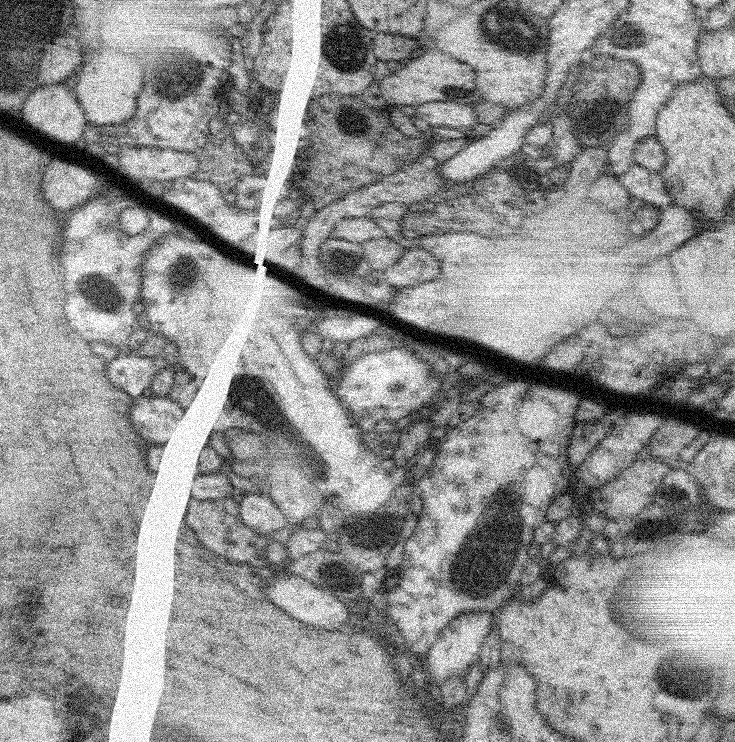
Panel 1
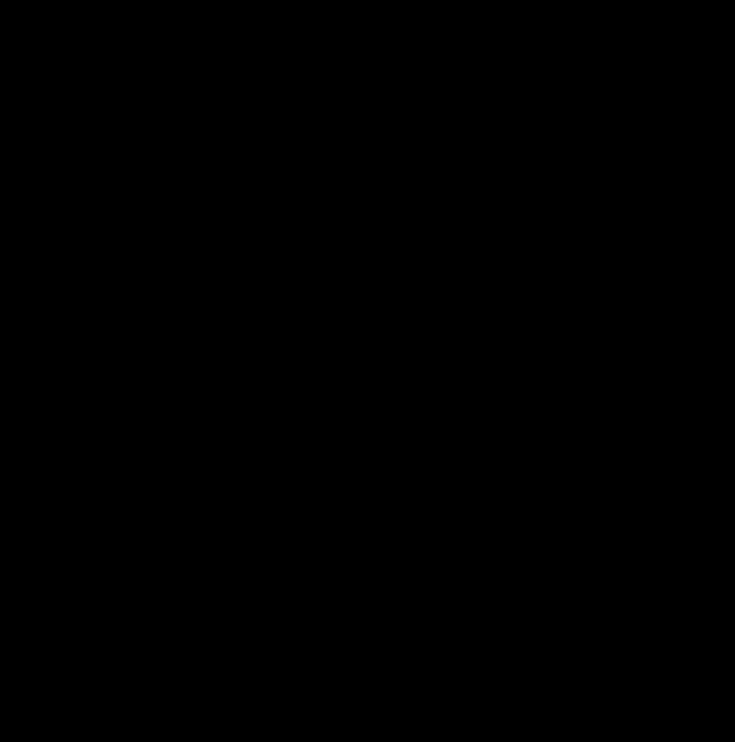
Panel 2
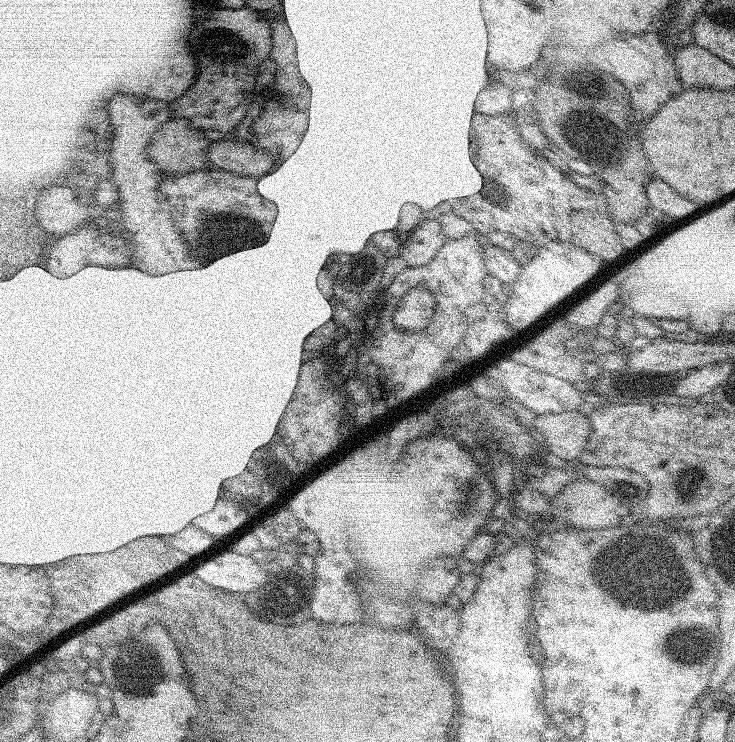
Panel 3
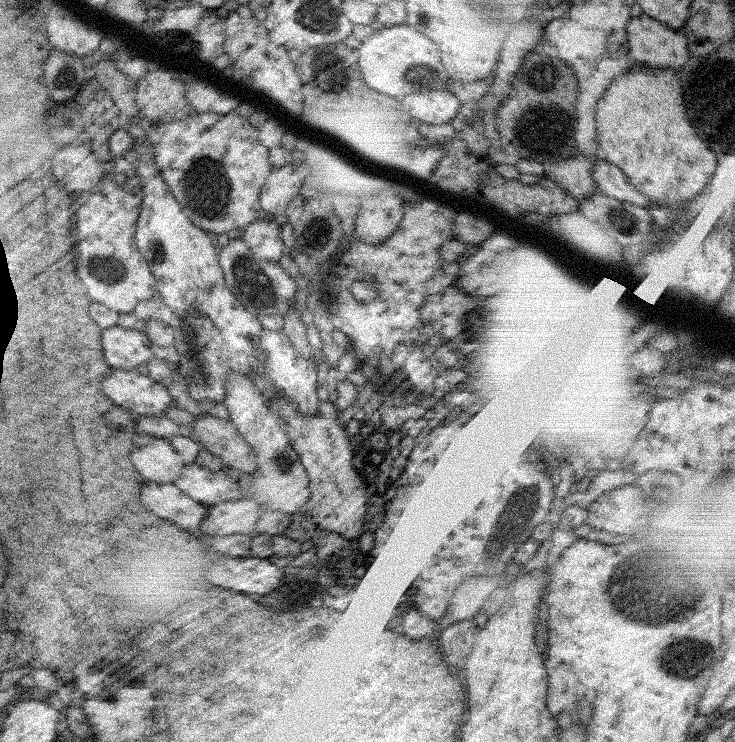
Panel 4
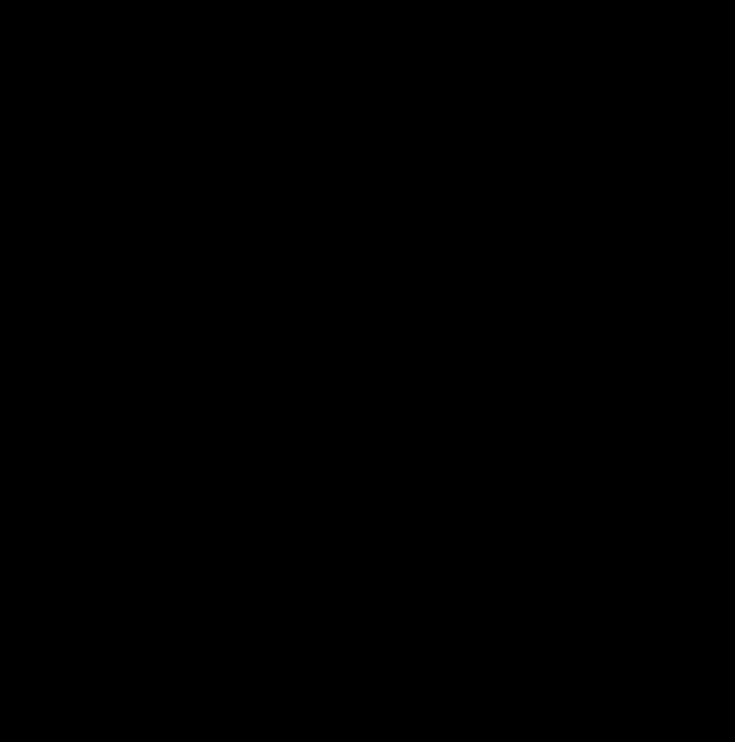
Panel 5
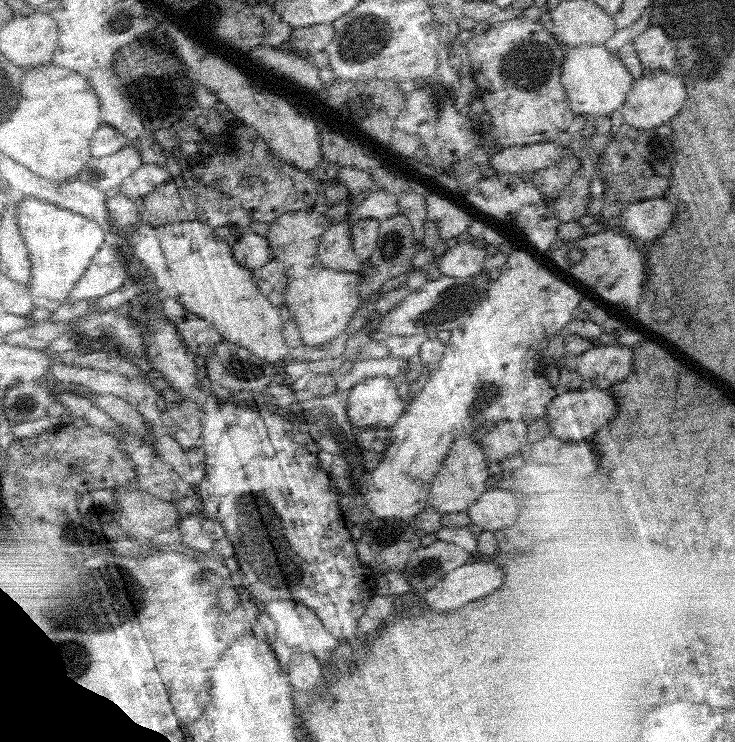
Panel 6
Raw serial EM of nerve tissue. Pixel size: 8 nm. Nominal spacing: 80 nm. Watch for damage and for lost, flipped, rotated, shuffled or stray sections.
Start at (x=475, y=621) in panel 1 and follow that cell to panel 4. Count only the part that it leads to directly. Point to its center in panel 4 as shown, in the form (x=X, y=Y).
(x=467, y=600)

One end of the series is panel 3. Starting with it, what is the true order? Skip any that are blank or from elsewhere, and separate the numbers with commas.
3, 4, 6, 1

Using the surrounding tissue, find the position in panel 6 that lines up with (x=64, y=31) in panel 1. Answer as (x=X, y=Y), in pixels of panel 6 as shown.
(x=653, y=31)

